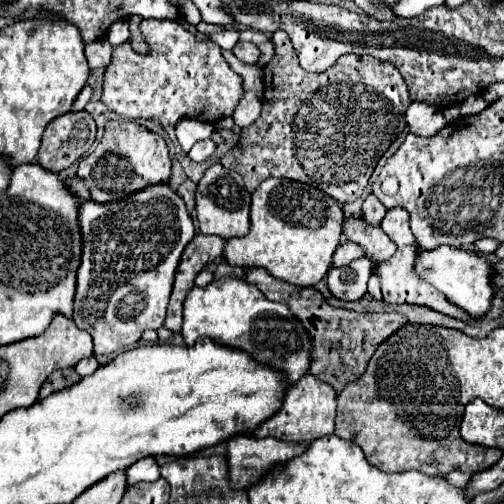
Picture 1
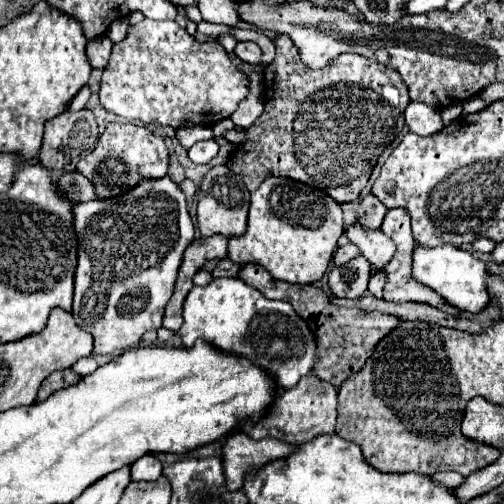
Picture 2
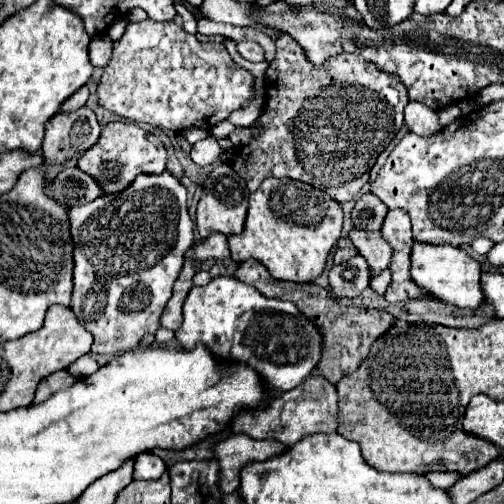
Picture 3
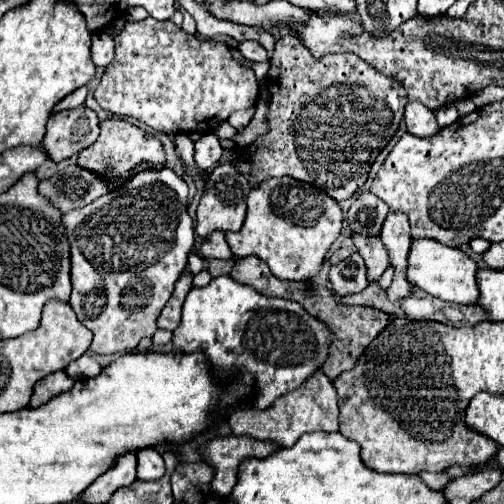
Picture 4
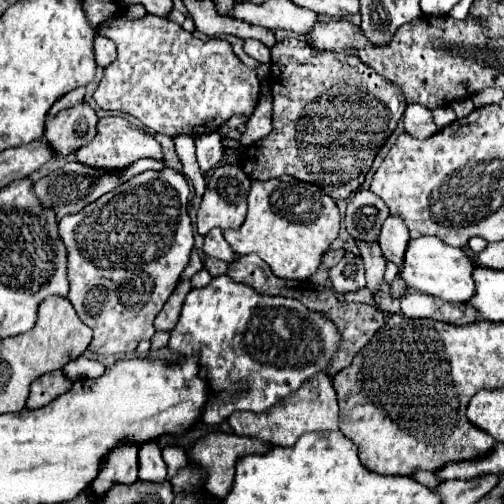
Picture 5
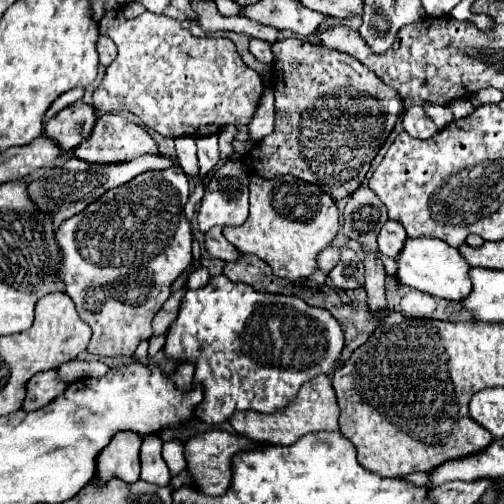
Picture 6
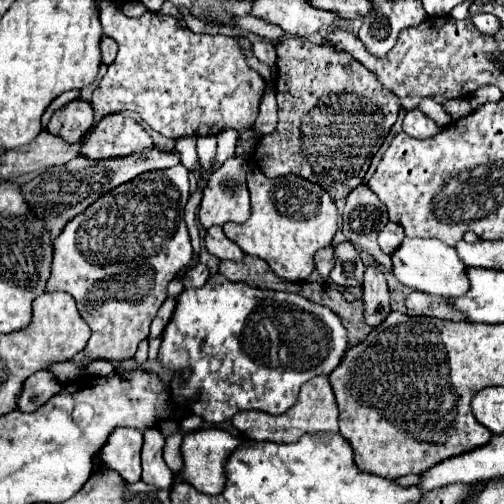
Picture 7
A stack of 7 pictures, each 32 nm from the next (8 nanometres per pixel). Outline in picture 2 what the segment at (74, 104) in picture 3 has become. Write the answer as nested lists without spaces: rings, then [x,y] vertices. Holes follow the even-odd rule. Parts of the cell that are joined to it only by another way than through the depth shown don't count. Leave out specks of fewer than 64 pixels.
[[[84,86],[84,88],[74,96],[74,100],[70,102],[68,110],[82,110],[82,108],[86,106],[88,98],[90,98],[90,88],[88,88],[88,86]]]

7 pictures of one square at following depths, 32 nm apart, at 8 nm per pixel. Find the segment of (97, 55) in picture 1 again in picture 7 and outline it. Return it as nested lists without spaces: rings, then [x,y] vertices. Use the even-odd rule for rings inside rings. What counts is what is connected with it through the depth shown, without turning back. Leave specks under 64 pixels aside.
[[[102,36],[100,40],[100,54],[102,54],[102,64],[112,64],[114,58],[116,58],[116,52],[118,52],[118,44],[108,38],[108,36]]]

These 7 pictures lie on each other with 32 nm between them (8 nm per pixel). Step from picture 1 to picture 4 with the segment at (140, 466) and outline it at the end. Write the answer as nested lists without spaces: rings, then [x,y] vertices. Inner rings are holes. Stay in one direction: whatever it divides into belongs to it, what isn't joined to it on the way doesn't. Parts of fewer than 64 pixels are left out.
[[[144,448],[136,454],[138,466],[136,466],[136,478],[138,480],[160,480],[166,472],[162,456],[154,448]]]

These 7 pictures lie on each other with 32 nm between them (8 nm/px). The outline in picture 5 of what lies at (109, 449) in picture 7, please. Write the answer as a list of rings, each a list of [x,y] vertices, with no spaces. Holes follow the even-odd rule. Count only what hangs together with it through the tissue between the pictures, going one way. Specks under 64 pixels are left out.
[[[124,444],[106,456],[108,462],[102,464],[102,472],[88,488],[94,498],[104,498],[112,484],[132,484],[138,480],[138,448],[134,444]]]

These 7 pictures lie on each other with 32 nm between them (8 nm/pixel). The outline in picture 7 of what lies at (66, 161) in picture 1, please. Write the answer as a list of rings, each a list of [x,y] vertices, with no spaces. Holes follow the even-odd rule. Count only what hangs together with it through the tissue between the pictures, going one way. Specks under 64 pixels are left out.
[[[74,100],[66,104],[62,110],[54,112],[46,130],[54,136],[60,136],[66,144],[74,144],[82,140],[94,124],[94,110],[84,100]]]

